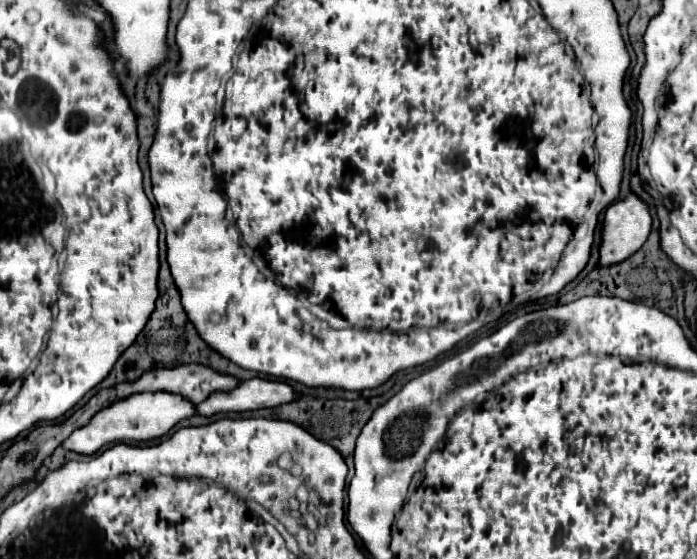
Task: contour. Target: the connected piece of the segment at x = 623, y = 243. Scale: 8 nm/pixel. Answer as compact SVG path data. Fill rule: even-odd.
M631 192L625 200L619 200L619 202L611 204L605 212L599 264L601 266L611 266L611 264L623 262L629 256L633 256L639 250L639 246L643 246L643 242L647 242L647 238L651 234L651 226L653 226L653 220L651 220L651 214L649 214L649 206L637 194Z

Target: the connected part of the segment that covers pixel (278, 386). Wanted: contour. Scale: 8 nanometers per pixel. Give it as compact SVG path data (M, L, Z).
M251 378L231 392L213 392L209 398L195 406L197 416L215 416L225 412L247 412L257 408L273 408L285 402L297 400L293 388L287 382L273 382L263 378Z

